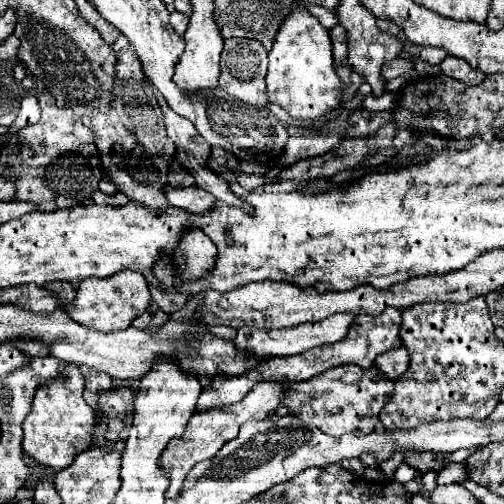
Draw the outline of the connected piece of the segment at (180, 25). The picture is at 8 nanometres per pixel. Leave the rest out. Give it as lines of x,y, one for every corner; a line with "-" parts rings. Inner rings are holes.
173,12
173,14
171,14
171,26
173,26
173,30
175,30
179,36
183,36
183,34
185,34
187,22
189,22
189,18
187,18
187,16
183,16
181,12

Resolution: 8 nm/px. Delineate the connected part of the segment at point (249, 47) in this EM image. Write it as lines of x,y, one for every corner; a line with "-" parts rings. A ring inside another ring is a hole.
247,38
225,40
225,48
221,52
219,86
227,94
231,94
251,106
259,106
259,108
269,106
269,100
265,96
265,76
267,76
267,52
257,40
247,40

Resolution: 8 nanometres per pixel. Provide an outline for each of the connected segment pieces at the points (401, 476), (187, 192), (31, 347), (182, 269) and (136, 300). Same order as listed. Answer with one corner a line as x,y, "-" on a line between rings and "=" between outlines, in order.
402,463
399,468
395,471
393,481
399,483
406,483
413,480
416,477
416,470
406,463
=
165,184
165,198
171,206
183,208
183,210
195,212
195,214
203,214
203,212
211,210
215,204
215,198
199,186
173,188
171,184
=
15,340
15,346
27,356
49,356
49,348
45,348
45,344
39,340
=
187,230
179,248
175,250
175,256
177,274
183,280
199,280
213,270
217,248
203,232
=
125,270
107,280
101,280
101,278
81,280
77,288
77,296
65,308
65,312
79,324
91,326
101,332
113,332
113,330
129,328
131,322
149,308
149,302
151,302
151,294
145,278
139,272

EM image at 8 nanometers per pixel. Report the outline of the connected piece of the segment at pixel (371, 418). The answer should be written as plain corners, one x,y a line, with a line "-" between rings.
355,364
337,366
333,370
319,374
309,380
295,384
283,400
283,406
293,410
293,416
299,416
305,424
315,424
321,432
331,436
355,434
363,436
365,432
373,432
379,422
381,408
393,396
393,382
381,376
379,372
365,372

